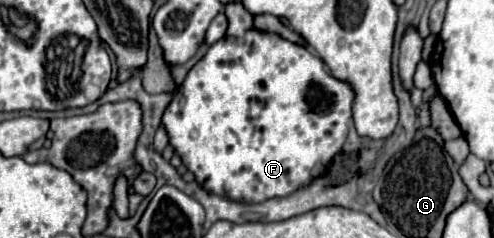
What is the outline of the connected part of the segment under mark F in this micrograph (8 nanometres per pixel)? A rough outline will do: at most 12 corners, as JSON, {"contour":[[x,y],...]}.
{"contour":[[249,29],[165,107],[169,145],[229,201],[289,197],[347,139],[325,61]]}

